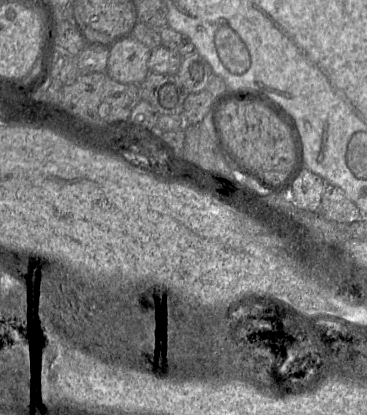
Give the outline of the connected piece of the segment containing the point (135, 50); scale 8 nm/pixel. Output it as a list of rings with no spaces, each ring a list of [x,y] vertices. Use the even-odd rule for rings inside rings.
[[[129,35],[109,50],[106,73],[112,79],[139,85],[149,74],[151,49]]]

